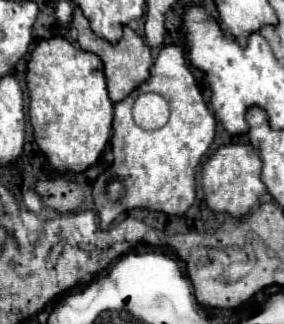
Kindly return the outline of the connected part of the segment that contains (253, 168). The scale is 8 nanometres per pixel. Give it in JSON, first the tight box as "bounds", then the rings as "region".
{"bounds":[202,144,266,218],"region":[[[250,144],[220,146],[202,166],[202,188],[208,208],[214,212],[228,212],[234,218],[248,214],[266,190],[266,186],[260,180],[260,170],[262,160]]]}

